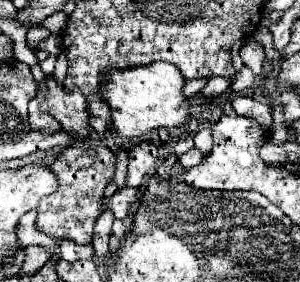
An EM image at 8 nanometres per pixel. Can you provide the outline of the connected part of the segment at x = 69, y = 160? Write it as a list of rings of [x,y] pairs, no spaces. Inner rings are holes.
[[[91,144],[89,148],[67,148],[67,152],[59,154],[49,168],[59,180],[59,190],[51,196],[45,196],[37,208],[37,226],[51,236],[67,238],[77,244],[89,244],[93,238],[93,228],[97,218],[103,212],[103,190],[113,180],[117,168],[117,154],[103,146]]]

